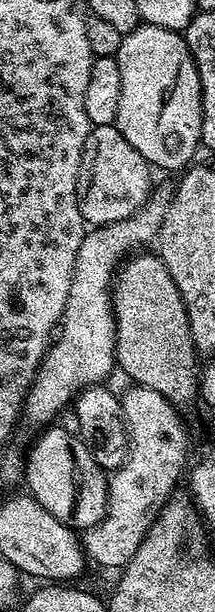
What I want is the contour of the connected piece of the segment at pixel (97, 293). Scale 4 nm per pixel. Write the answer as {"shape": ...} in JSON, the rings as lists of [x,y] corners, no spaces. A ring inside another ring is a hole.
{"shape":[[[154,190],[144,204],[132,211],[123,221],[108,223],[102,227],[94,227],[86,234],[83,245],[79,245],[79,257],[75,257],[75,273],[71,273],[71,290],[67,292],[67,305],[63,309],[63,317],[59,324],[59,330],[55,338],[49,344],[49,350],[45,353],[45,360],[41,362],[41,368],[37,370],[37,376],[33,378],[33,384],[29,386],[29,392],[25,395],[23,404],[24,422],[29,422],[37,429],[52,424],[53,419],[65,406],[72,404],[77,396],[86,387],[95,387],[106,382],[112,371],[115,371],[117,362],[117,350],[115,349],[115,319],[113,317],[113,280],[118,267],[126,258],[156,240],[163,225],[163,217],[169,208],[171,195],[167,190]]]}

